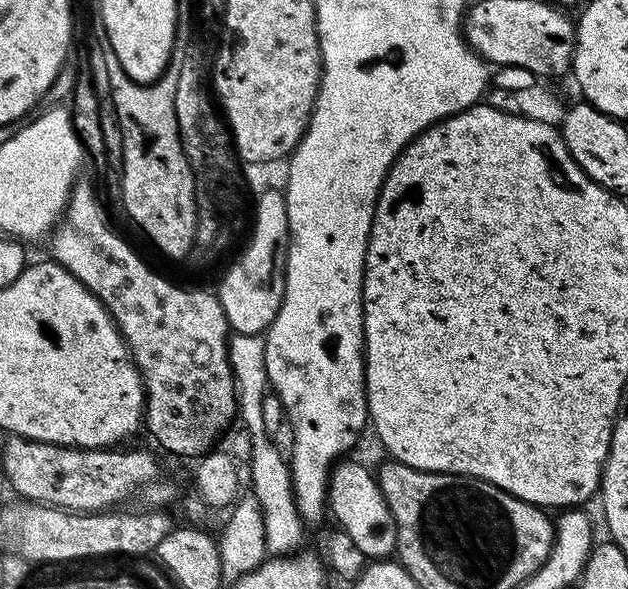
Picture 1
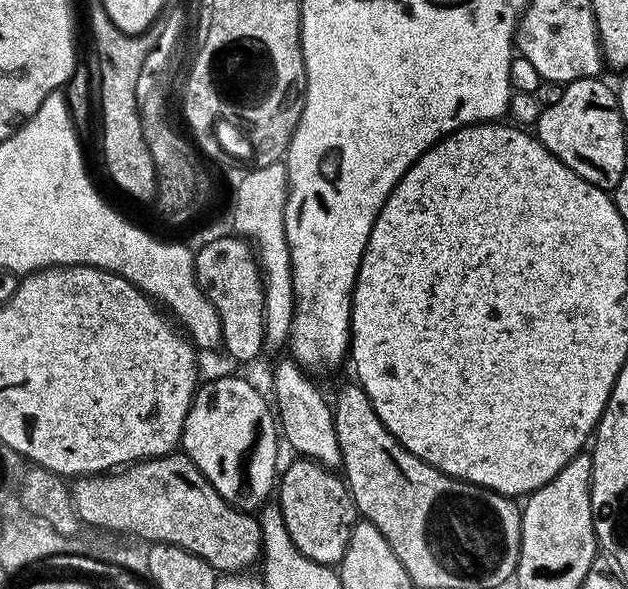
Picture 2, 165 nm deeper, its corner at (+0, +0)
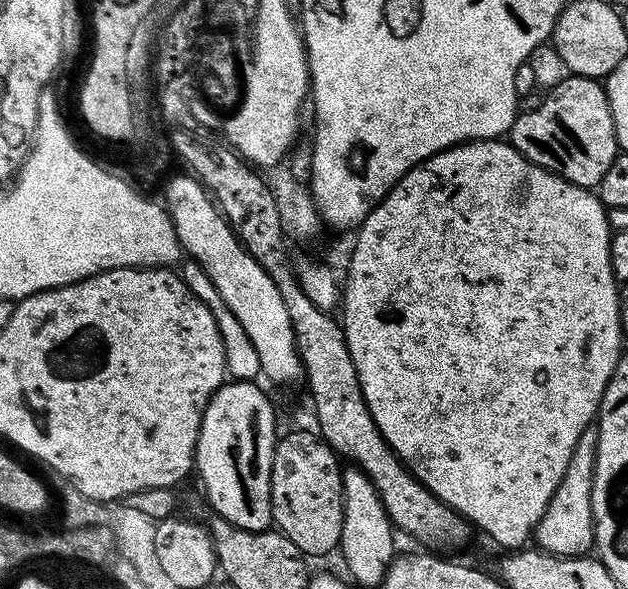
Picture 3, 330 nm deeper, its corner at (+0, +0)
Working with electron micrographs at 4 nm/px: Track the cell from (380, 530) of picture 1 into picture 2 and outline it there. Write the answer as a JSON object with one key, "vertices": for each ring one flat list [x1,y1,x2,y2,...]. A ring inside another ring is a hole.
{"vertices":[[277,359,271,365,273,376,274,412,278,417,278,428,283,439,288,439,290,447,301,457,317,460,326,468,333,470,341,467,338,434,334,430,334,418,329,397,324,397,316,389,309,373,295,360]]}

